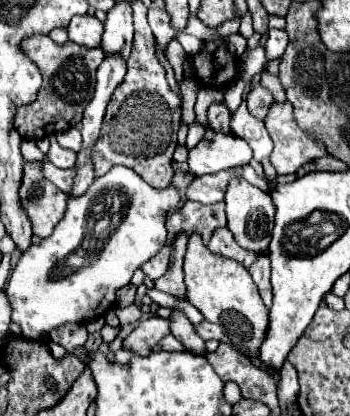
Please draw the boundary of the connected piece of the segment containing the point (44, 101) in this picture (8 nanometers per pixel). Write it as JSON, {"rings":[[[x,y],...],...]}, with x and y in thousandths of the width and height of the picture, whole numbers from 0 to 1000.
{"rings":[[[91,84],[63,99],[69,127],[114,161],[126,185],[120,214],[103,238],[103,257],[57,257],[46,272],[46,310],[69,334],[120,334],[143,315],[171,320],[229,296],[240,257],[269,233],[274,166],[291,151],[291,118],[251,118],[189,99],[183,108],[154,103],[137,84]]]}

